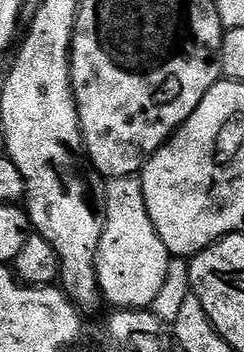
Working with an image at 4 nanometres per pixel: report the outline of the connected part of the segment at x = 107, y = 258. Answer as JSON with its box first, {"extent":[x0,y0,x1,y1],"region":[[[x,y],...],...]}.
{"extent":[96,176,171,309],"region":[[[135,176],[109,178],[106,189],[102,191],[102,209],[104,212],[104,227],[102,239],[99,240],[99,249],[96,252],[96,274],[98,275],[101,296],[105,302],[112,303],[116,309],[146,309],[161,291],[163,280],[171,261],[171,253],[157,235],[145,207],[144,193],[141,190],[140,180]]]}

